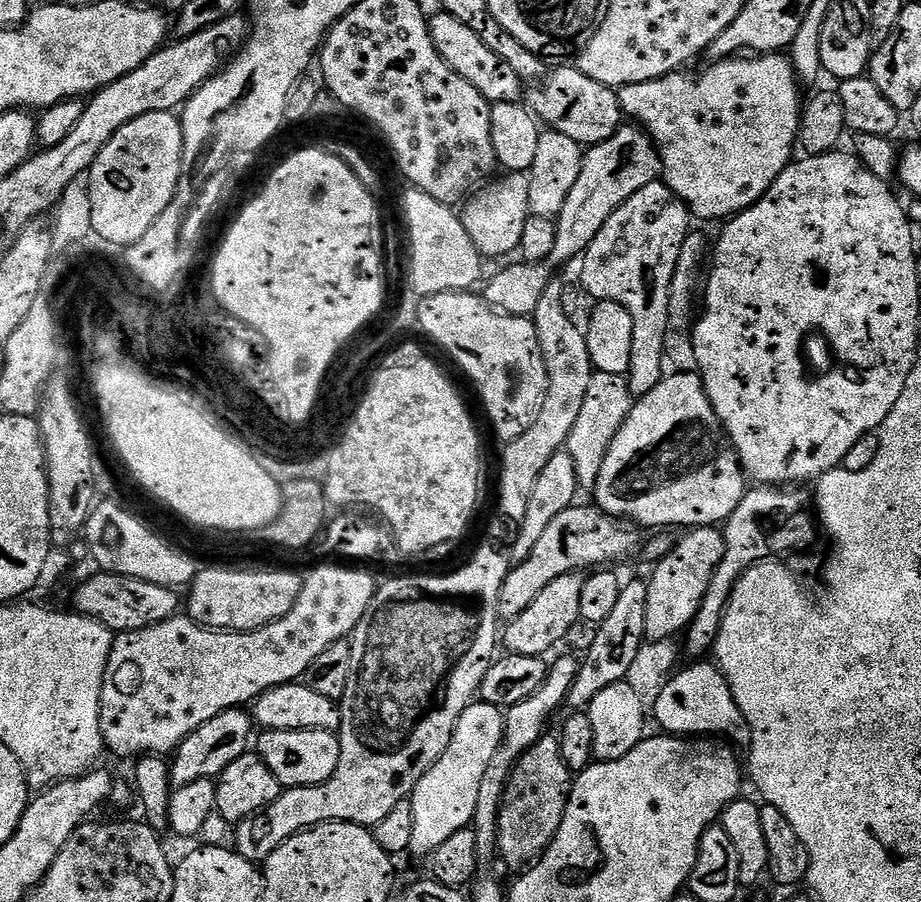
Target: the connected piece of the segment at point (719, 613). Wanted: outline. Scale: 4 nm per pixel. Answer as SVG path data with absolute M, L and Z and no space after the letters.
M752 486L745 491L742 502L738 502L738 510L730 514L730 518L722 525L724 533L724 553L722 562L718 562L718 570L714 570L714 578L710 578L710 586L706 590L706 598L702 598L702 606L686 629L688 636L688 652L692 658L704 658L716 647L716 639L724 621L724 611L732 597L737 582L744 577L744 572L754 565L769 559L769 529L764 528L764 516L787 514L798 508L798 501L791 496L791 491L780 486Z

